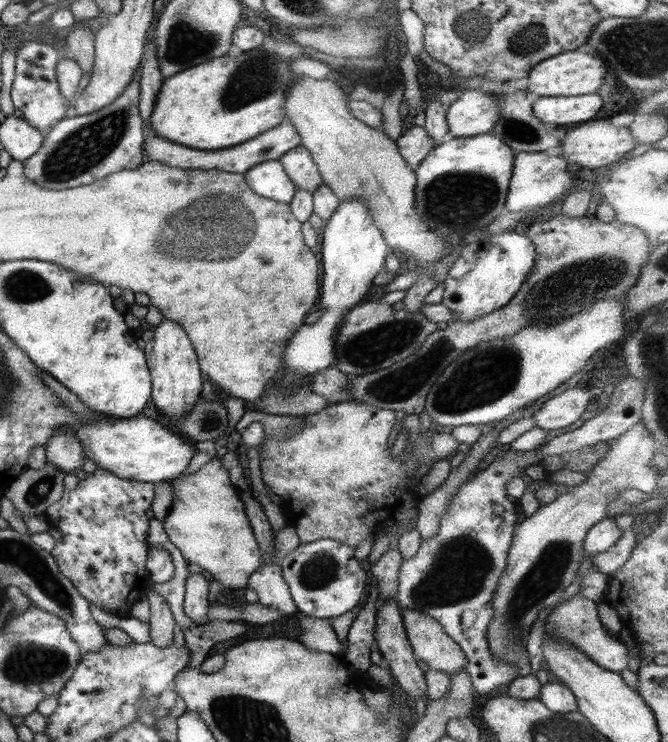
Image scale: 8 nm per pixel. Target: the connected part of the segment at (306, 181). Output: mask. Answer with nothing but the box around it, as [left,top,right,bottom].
[279,145,323,193]

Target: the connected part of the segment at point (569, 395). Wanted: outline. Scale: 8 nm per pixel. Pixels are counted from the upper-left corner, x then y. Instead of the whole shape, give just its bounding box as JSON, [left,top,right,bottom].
[532,385,594,433]

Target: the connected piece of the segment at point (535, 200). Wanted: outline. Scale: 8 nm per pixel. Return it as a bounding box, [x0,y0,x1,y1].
[506,152,574,212]

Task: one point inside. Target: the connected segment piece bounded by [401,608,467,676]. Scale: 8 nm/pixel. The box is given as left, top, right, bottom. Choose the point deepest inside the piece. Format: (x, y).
(430, 643)

